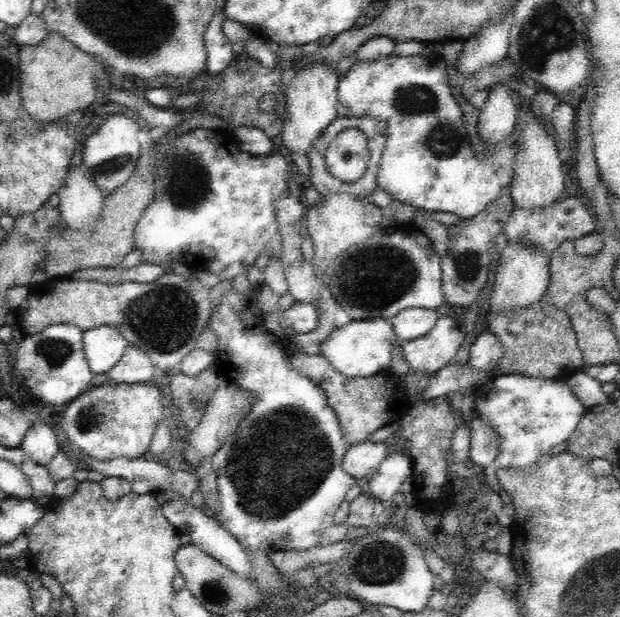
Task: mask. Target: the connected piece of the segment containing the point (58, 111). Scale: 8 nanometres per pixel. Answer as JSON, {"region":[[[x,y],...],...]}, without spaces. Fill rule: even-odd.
{"region":[[[52,31],[40,44],[20,46],[19,50],[20,97],[22,107],[30,117],[43,123],[54,123],[84,114],[98,104],[100,94],[96,78],[104,66],[95,56],[81,51]]]}

